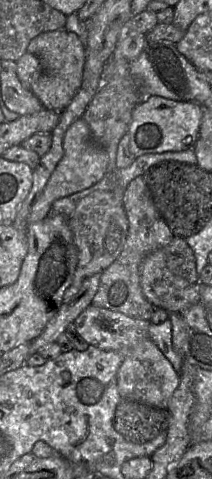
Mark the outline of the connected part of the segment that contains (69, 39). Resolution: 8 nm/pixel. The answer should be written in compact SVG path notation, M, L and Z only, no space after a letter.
M66 29L41 33L29 43L27 52L36 55L43 67L41 76L32 83L31 91L44 108L60 112L72 101L83 82L86 50L80 37Z

